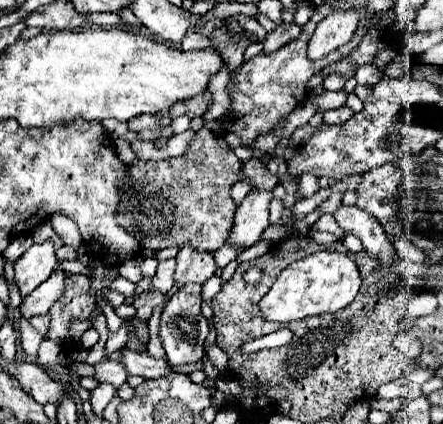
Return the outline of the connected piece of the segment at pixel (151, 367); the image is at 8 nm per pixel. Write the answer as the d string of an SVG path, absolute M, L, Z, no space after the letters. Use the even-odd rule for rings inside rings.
M121 349L121 365L129 375L139 375L145 379L159 379L169 373L169 363L165 359L153 359L147 353L133 353L131 349Z

